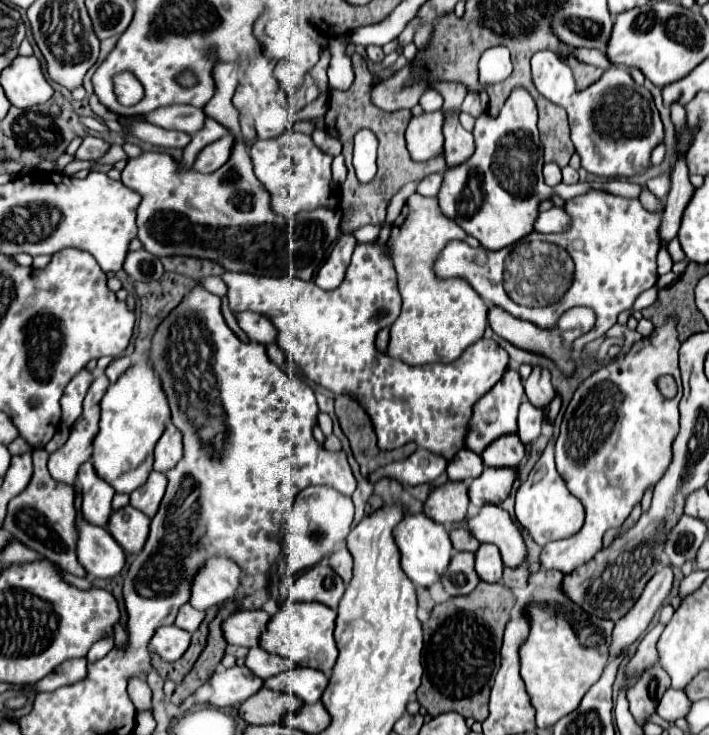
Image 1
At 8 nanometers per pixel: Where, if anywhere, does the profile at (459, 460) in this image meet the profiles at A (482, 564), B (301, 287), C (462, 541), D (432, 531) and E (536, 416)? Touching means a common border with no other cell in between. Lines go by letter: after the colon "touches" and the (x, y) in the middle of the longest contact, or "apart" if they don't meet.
A: apart
B: touches (456, 454)
C: apart
D: apart
E: apart

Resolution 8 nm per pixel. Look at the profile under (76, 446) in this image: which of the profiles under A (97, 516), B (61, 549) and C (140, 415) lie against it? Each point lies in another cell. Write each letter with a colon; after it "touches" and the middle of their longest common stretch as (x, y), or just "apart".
A: touches (79, 467)
B: touches (52, 476)
C: touches (98, 422)

